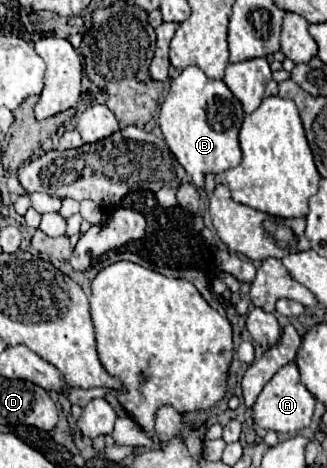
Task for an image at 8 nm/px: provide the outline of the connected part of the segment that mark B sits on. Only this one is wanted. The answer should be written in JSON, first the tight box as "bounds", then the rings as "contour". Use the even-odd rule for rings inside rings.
{"bounds":[158,67,244,191],"contour":[[[186,67],[176,79],[172,79],[170,93],[162,101],[158,117],[166,145],[174,153],[176,161],[186,169],[198,191],[204,191],[204,177],[208,173],[222,173],[242,161],[242,151],[238,145],[242,121],[244,111],[240,101],[232,95],[224,81],[206,77],[200,67]]]}

